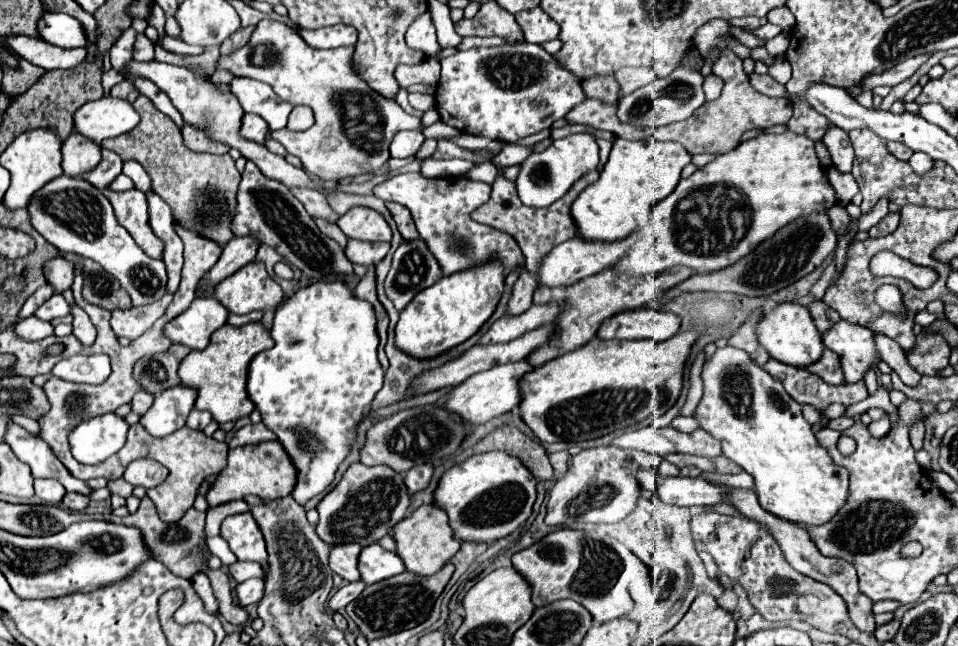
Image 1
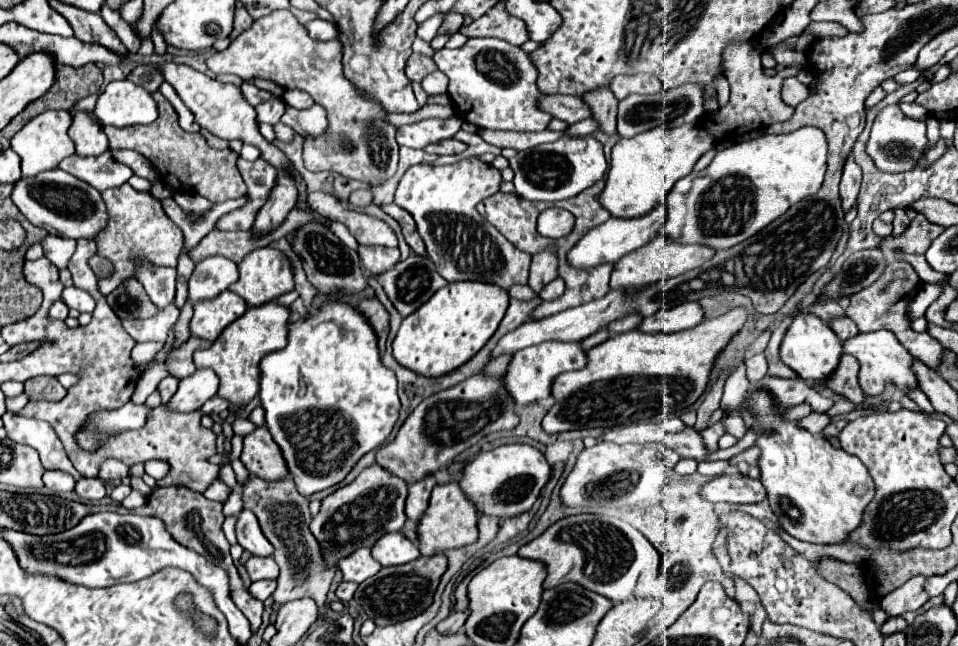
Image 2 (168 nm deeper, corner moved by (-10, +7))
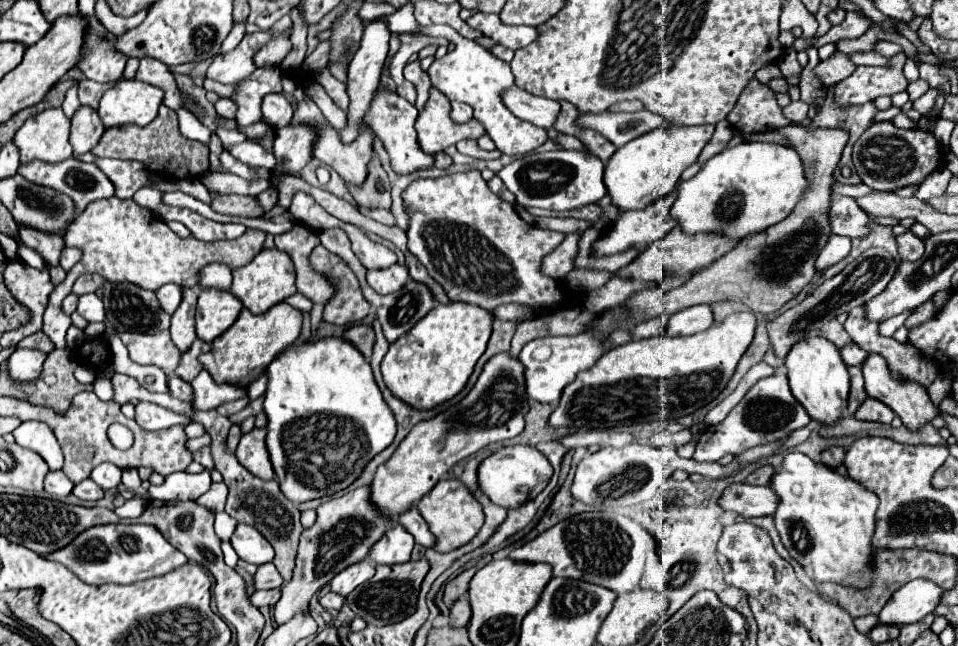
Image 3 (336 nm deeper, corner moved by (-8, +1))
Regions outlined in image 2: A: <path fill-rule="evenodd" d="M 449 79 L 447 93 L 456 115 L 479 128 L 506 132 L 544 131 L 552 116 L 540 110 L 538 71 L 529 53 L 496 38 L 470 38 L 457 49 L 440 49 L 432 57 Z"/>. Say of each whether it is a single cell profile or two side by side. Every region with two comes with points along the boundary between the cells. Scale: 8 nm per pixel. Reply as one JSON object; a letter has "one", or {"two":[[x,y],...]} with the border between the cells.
{"A":"one"}

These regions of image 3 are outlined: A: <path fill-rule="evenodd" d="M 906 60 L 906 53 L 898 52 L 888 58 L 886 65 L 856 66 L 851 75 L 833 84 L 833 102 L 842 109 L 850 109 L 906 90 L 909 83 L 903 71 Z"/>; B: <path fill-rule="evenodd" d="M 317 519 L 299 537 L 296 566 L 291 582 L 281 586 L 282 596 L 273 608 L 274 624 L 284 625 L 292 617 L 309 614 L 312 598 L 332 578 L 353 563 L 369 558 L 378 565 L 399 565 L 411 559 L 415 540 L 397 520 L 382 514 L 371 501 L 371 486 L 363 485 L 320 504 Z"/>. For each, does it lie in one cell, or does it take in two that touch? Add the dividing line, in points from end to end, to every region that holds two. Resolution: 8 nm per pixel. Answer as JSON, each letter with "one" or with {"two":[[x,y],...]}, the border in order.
{"A":"one","B":{"two":[[397,524],[371,547],[368,556]]}}

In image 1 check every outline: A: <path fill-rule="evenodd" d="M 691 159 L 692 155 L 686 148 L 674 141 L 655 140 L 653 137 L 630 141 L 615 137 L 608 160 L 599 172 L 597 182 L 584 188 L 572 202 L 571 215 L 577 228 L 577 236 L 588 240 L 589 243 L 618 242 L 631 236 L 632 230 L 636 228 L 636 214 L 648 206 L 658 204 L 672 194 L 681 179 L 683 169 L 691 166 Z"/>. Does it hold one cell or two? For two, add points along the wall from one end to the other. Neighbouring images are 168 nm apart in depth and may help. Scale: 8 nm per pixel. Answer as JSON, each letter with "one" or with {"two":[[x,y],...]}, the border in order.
{"A":"one"}

